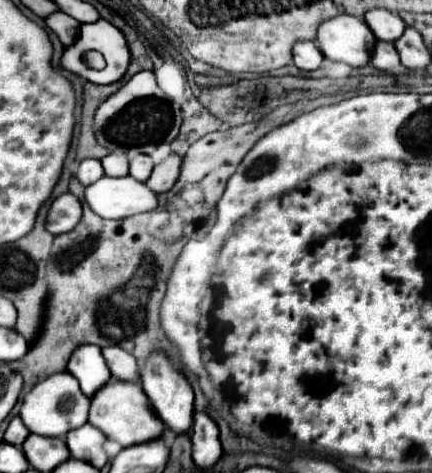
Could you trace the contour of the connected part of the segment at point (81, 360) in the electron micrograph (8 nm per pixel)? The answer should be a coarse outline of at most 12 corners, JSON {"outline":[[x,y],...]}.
{"outline":[[80,346],[68,372],[92,398],[112,378],[98,346]]}

